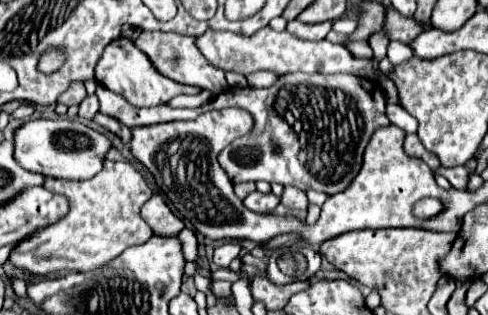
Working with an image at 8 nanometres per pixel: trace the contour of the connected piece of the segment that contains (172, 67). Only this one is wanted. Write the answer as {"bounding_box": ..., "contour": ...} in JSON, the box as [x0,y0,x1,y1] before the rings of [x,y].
{"bounding_box":[135,31,230,94],"contour":[[[143,31],[141,37],[135,39],[135,47],[141,49],[149,57],[149,61],[161,75],[165,75],[177,83],[196,86],[214,94],[230,88],[226,81],[225,71],[221,71],[219,67],[213,67],[203,57],[203,53],[195,45],[195,37],[181,35],[175,31],[167,31],[167,33],[165,31]]]}

